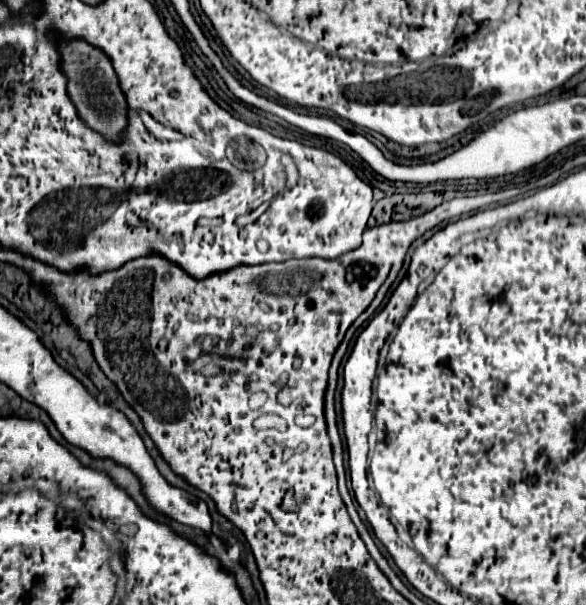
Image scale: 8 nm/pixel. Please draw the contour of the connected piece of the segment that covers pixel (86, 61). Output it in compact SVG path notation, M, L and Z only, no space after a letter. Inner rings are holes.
M62 41L60 53L62 53L62 71L68 77L68 93L78 109L78 115L86 121L90 129L104 133L108 139L118 139L120 133L126 129L128 105L124 93L118 87L118 79L110 65L110 59L100 49L84 41Z

